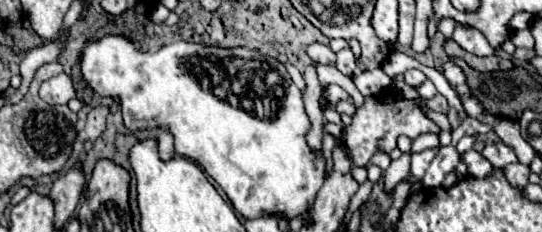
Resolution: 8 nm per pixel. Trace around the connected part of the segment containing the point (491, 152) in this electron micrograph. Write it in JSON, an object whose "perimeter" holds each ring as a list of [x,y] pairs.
{"perimeter":[[[490,144],[490,146],[486,146],[484,150],[482,150],[482,156],[494,166],[494,168],[504,168],[504,166],[508,166],[508,164],[512,164],[512,162],[516,162],[518,158],[516,158],[516,154],[514,154],[514,150],[510,148],[510,146],[506,146],[506,144]]]}

